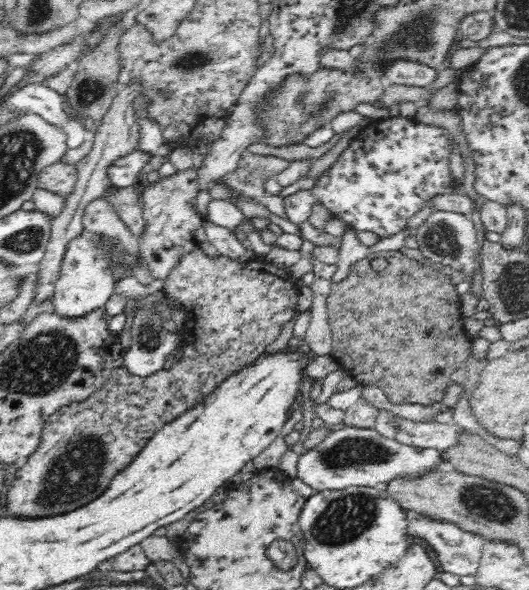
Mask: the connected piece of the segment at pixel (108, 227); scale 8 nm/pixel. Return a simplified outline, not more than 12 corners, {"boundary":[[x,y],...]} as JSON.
{"boundary":[[104,197],[84,208],[84,230],[114,239],[128,256],[140,241]]}

